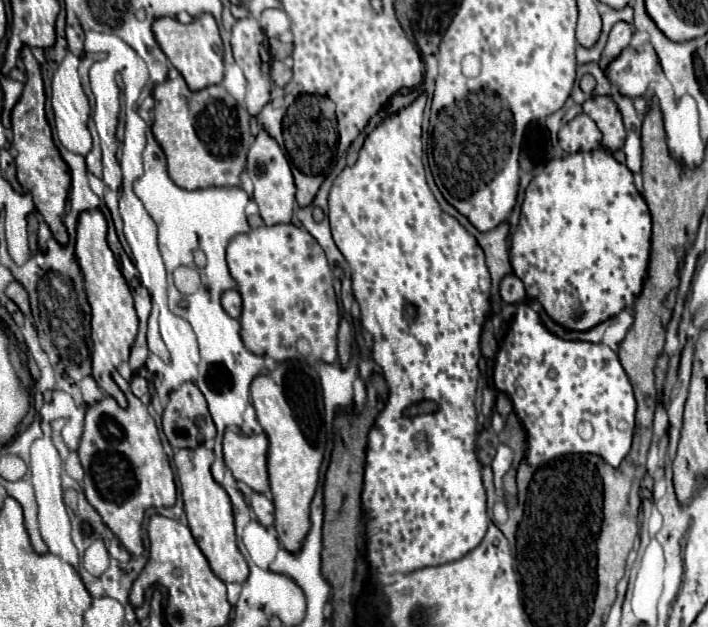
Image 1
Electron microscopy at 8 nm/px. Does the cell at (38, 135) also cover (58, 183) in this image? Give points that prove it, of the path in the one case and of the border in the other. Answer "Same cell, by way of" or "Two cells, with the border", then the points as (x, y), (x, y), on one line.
Same cell, by way of (37, 164)

